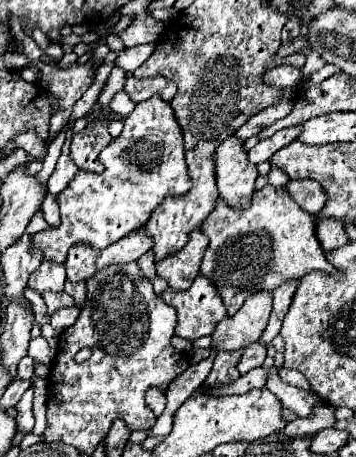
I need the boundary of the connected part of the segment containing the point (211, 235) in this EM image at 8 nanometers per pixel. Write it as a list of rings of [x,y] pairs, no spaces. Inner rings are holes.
[[[266,185],[264,189],[254,191],[252,205],[240,211],[218,201],[204,221],[202,233],[210,243],[202,257],[200,273],[212,279],[228,315],[236,313],[246,297],[260,291],[274,291],[282,283],[300,279],[310,271],[322,271],[328,275],[340,273],[326,261],[316,237],[314,217],[300,209],[284,187],[276,189]]]

